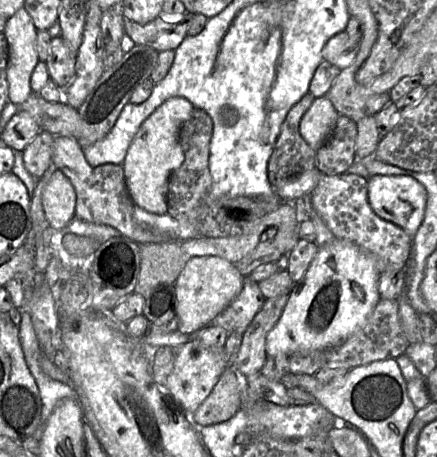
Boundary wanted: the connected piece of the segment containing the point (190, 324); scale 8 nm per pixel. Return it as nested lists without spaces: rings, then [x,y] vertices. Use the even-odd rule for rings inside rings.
[[[193,257],[175,282],[178,331],[191,335],[208,326],[242,291],[245,277],[220,257]]]

